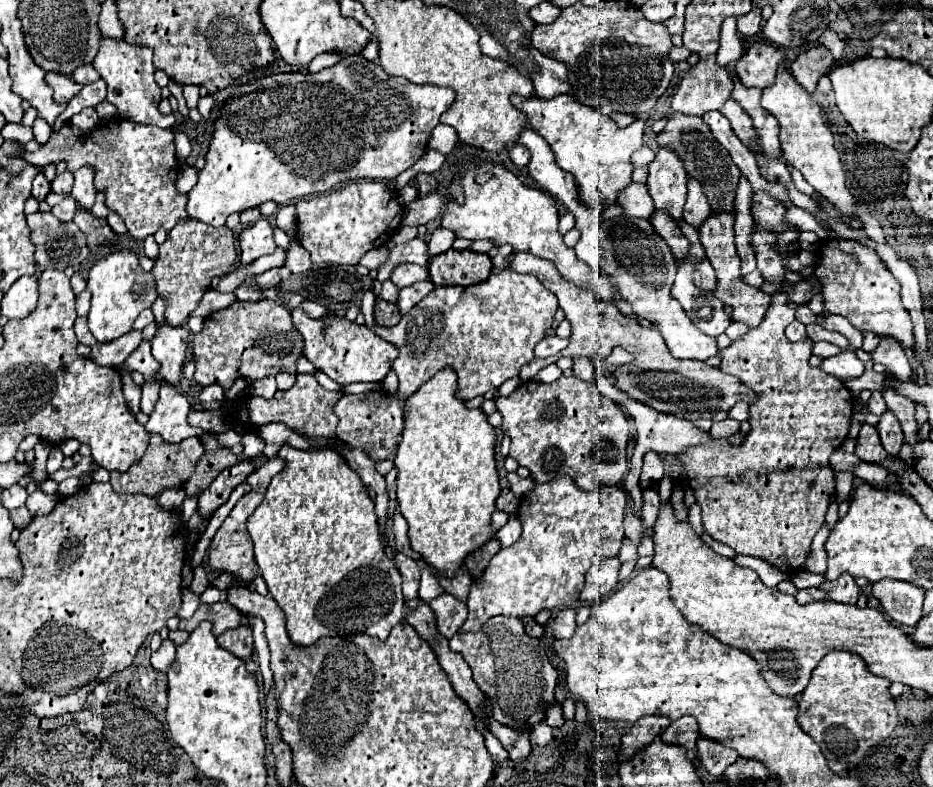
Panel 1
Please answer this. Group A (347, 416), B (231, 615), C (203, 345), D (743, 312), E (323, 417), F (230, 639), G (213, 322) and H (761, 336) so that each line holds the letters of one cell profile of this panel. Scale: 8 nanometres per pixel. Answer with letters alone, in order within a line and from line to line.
A
B
C G
D
E
F
H

